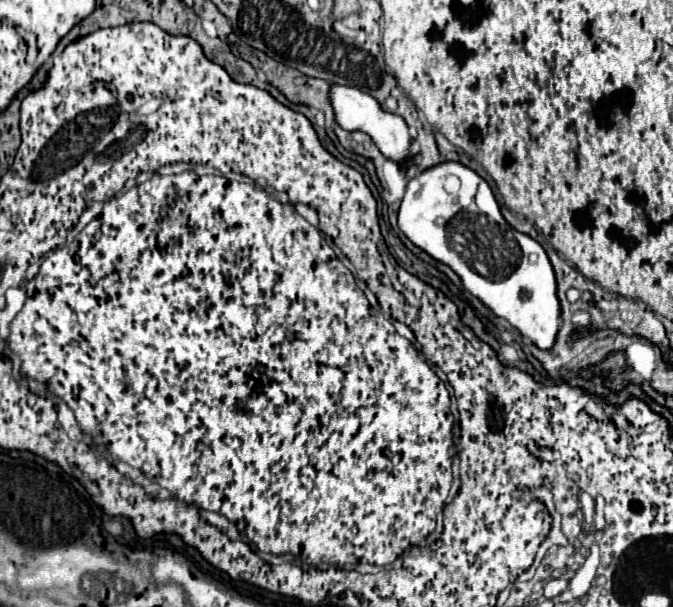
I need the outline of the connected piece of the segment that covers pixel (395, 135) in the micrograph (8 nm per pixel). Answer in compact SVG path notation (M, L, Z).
M333 85L331 87L331 105L335 109L335 121L347 129L347 131L365 131L375 145L381 149L381 153L389 159L401 159L407 151L409 151L409 143L411 137L407 133L407 125L405 121L395 115L395 113L387 113L377 99L373 99L369 93L357 89L357 87L345 87L345 85Z

